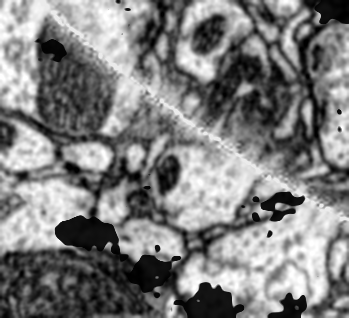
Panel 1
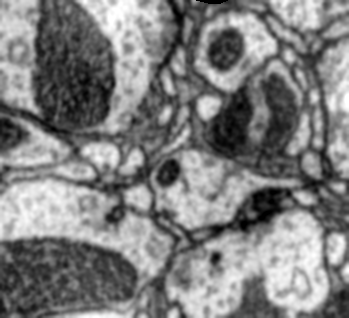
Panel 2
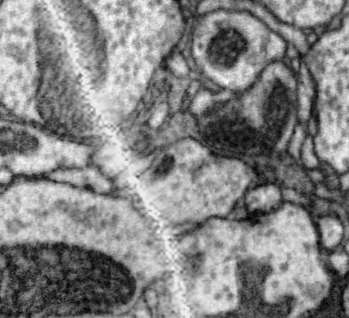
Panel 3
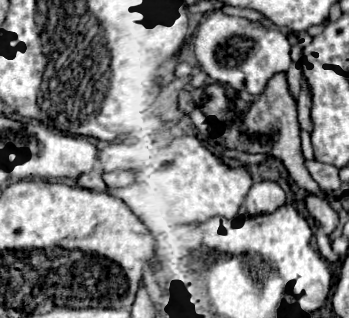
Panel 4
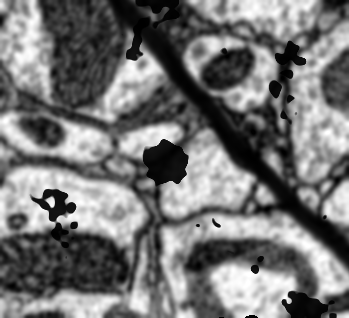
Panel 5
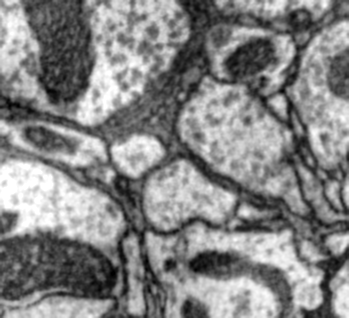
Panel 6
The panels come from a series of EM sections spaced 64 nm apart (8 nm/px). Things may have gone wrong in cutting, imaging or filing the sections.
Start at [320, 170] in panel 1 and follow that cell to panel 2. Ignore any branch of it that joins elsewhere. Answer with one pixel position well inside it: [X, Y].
[196, 190]

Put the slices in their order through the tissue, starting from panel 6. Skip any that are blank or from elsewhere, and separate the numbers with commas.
6, 5, 4, 3, 2, 1

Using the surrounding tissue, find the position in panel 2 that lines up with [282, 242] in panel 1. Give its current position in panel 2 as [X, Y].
[284, 244]

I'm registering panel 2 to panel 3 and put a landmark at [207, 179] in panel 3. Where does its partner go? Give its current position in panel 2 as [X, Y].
[209, 185]

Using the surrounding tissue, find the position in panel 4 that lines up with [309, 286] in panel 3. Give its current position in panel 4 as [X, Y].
[306, 284]

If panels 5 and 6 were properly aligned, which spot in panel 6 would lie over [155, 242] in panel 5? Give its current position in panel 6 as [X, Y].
[148, 252]

